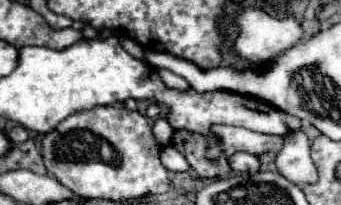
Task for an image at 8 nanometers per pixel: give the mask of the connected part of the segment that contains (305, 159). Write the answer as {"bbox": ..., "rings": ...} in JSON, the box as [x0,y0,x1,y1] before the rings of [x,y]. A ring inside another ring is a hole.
{"bbox":[275,131,317,185],"rings":[[[303,131],[287,133],[275,157],[277,171],[291,183],[307,185],[317,181],[317,169],[309,157],[309,139]]]}

